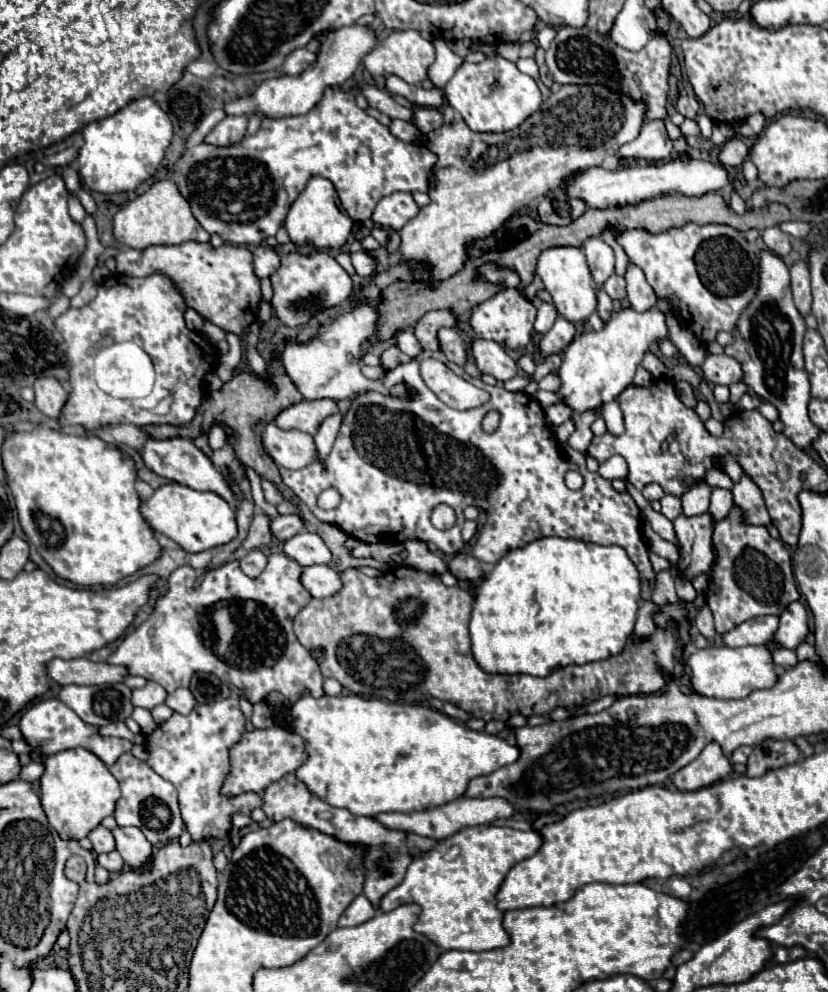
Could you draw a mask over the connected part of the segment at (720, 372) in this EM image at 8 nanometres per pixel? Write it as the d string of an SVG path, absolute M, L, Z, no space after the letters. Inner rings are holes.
M711 354L711 356L703 362L701 370L703 370L705 380L711 382L711 384L731 386L731 384L735 384L735 382L739 382L739 380L743 378L743 368L741 368L741 364L739 364L735 358L727 356L727 354L721 354L721 356Z

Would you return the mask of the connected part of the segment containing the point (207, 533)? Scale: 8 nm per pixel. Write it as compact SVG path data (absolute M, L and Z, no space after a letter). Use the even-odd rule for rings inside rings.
M177 482L159 486L155 494L141 504L141 514L153 530L175 540L189 554L227 544L237 536L235 510L223 498L213 492L191 490Z

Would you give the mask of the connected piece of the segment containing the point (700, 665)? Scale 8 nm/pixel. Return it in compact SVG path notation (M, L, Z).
M711 646L711 648L703 648L691 654L687 664L693 670L691 684L695 692L703 696L711 696L711 698L723 698L723 700L745 698L753 690L773 688L779 680L777 666L767 646L743 646L743 648Z

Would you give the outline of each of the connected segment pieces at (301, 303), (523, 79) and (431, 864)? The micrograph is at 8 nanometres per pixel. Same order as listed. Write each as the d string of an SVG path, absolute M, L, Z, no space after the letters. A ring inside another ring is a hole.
M291 252L281 258L281 268L271 276L273 282L273 308L279 320L285 326L299 326L305 324L315 312L317 312L317 300L319 308L339 306L343 304L351 292L351 276L337 264L337 260L329 252L313 252L309 256L303 256L299 252Z
M503 56L485 58L481 64L463 62L445 86L447 102L461 114L475 132L507 132L517 128L541 106L541 92L533 78L519 72L517 66Z
M475 826L459 830L459 834L441 840L433 850L417 854L407 870L405 880L387 892L381 900L381 912L415 902L421 906L415 930L427 934L441 950L483 952L503 948L511 942L503 928L503 912L497 908L497 890L509 870L533 856L543 844L543 836L535 830L521 832L513 828ZM457 848L457 852L453 852Z

